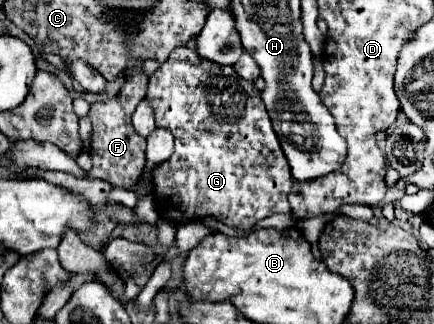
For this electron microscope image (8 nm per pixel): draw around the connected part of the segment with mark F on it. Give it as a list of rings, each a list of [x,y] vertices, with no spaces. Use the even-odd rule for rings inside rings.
[[[138,70],[128,74],[120,92],[104,102],[96,102],[90,108],[92,118],[92,170],[88,172],[90,178],[98,178],[110,182],[118,188],[132,188],[144,172],[146,166],[146,138],[142,138],[132,126],[132,114],[140,100],[144,100],[148,90],[148,74],[146,70]]]

